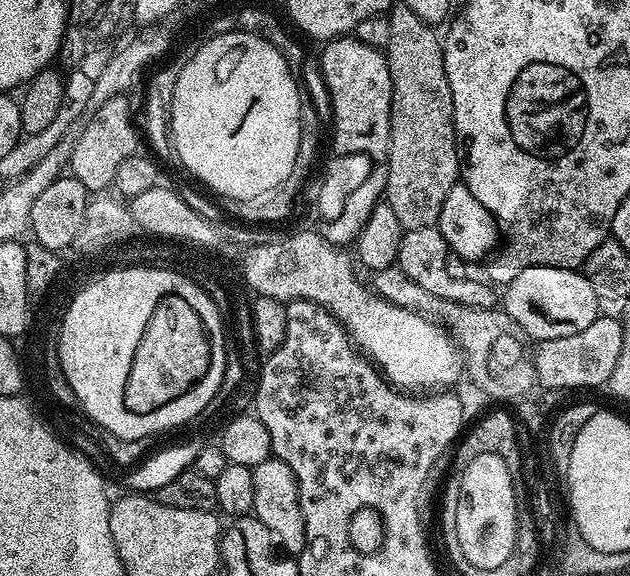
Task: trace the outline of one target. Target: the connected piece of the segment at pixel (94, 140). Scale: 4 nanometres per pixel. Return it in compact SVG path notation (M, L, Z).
M125 96L113 97L97 106L93 110L94 118L83 127L82 134L74 141L68 173L69 176L80 179L87 191L109 190L117 179L116 171L119 170L120 163L124 163L124 159L128 159L133 153L139 152L138 133L134 130L130 105L126 100Z

